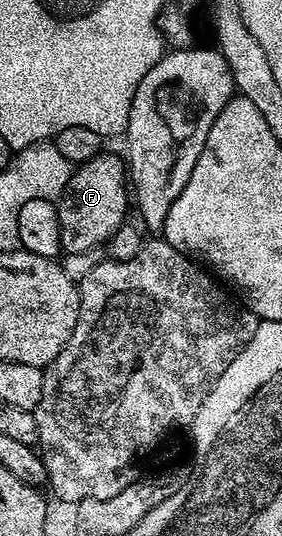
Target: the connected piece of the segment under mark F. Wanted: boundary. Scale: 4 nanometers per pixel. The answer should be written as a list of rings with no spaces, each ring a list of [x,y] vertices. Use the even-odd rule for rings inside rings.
[[[104,150],[78,165],[57,200],[62,251],[79,256],[113,239],[127,216],[127,204],[129,208],[129,173],[122,155],[114,156],[110,150]]]

